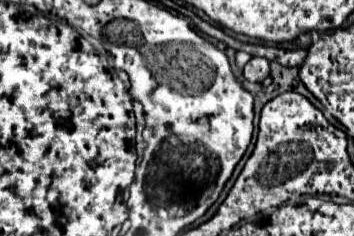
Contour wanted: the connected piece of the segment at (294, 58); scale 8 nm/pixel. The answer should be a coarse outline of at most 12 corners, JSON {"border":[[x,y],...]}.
{"border":[[284,50],[280,62],[300,66],[306,50]]}

